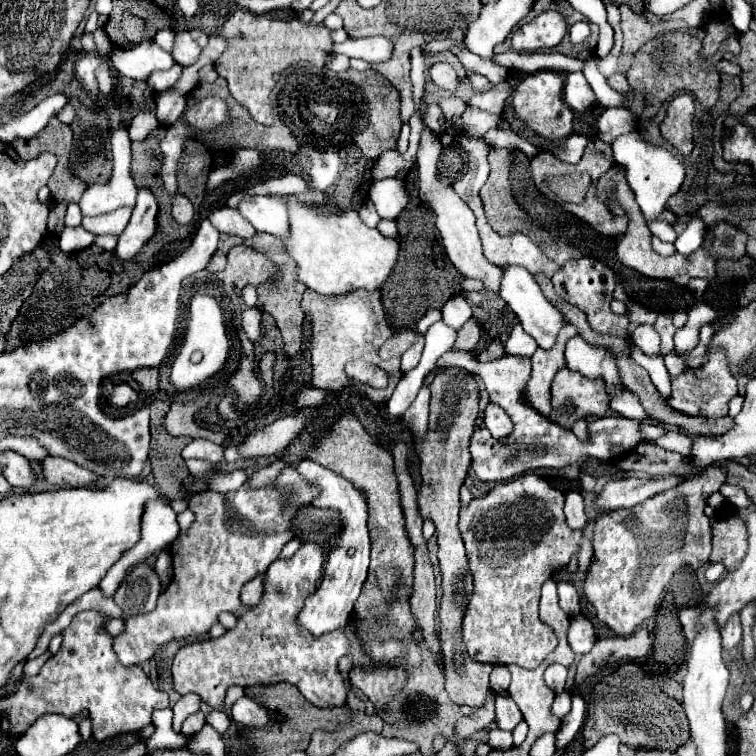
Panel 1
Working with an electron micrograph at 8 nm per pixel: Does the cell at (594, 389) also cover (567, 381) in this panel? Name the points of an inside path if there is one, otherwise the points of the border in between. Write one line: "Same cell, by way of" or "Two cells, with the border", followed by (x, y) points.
Same cell, by way of (592, 390)

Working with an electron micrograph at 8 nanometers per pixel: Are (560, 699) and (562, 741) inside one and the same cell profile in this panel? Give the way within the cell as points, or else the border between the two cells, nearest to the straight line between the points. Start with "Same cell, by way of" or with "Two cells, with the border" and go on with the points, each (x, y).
Two cells, with the border (562, 719), (571, 711), (572, 699), (574, 695)

